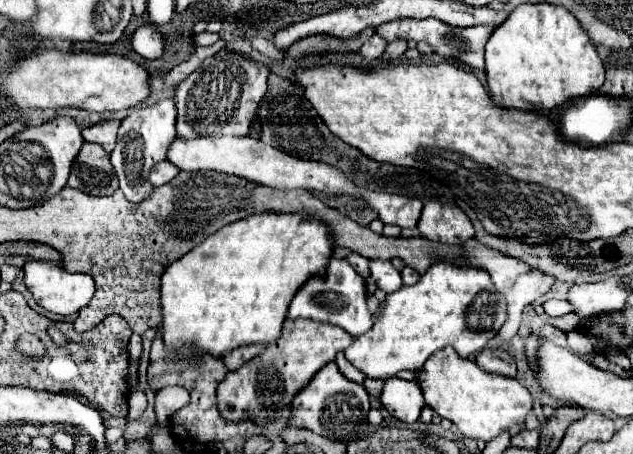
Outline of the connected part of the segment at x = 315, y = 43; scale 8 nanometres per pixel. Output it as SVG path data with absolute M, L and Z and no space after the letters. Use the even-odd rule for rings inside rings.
M367 27L363 29L361 33L357 33L355 37L351 39L339 39L339 37L333 37L333 35L309 35L309 37L303 37L299 39L297 43L293 43L289 47L289 55L293 59L297 57L303 57L303 55L309 55L309 53L325 53L325 51L357 51L361 49L361 45L375 33L373 27Z

